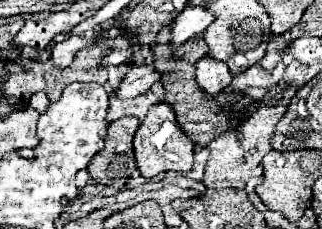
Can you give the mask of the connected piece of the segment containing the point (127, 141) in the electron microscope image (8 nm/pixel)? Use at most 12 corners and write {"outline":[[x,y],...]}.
{"outline":[[136,117],[112,121],[88,165],[96,183],[122,189],[138,169]]}

